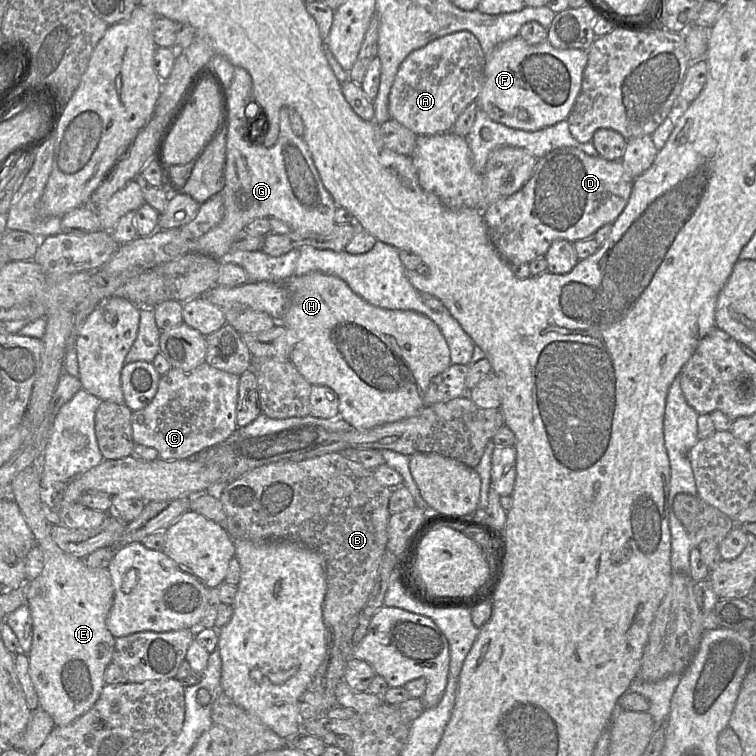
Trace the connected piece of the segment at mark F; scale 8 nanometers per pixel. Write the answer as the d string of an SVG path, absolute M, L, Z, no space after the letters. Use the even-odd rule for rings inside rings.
M520 35L498 44L486 56L484 81L475 100L478 109L498 123L537 131L567 120L578 97L588 50L557 49L547 40L528 44Z

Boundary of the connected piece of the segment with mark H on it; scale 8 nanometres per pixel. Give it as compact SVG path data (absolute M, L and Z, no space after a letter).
M312 272L292 276L285 281L287 281L289 292L289 304L284 316L280 320L280 324L286 329L288 334L290 361L309 384L328 386L334 390L339 399L338 411L340 418L345 420L353 429L368 430L415 416L425 407L423 396L431 380L451 365L449 347L435 322L416 311L390 310L371 305L356 295L346 282L333 275Z

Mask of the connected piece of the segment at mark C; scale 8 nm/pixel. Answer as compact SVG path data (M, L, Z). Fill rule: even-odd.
M206 362L188 372L170 368L160 376L157 392L149 405L132 411L134 443L155 449L160 459L178 460L190 458L203 449L224 442L238 428L239 377Z

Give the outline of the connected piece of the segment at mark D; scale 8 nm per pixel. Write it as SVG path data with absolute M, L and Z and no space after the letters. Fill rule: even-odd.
M574 147L556 148L537 160L532 176L520 190L481 210L488 236L509 265L529 263L544 256L555 240L574 243L594 237L600 227L613 224L629 199L633 180L621 160L609 161L600 156L589 156Z

